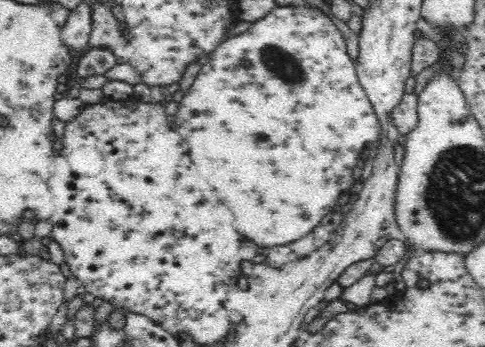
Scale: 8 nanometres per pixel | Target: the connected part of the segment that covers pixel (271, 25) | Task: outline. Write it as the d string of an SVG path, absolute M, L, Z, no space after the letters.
M280 5L278 8L270 10L258 22L254 22L248 32L224 40L206 60L202 60L200 72L196 74L192 86L182 94L182 102L178 106L178 112L168 117L171 124L174 124L174 130L178 134L182 134L182 138L186 140L186 144L190 148L192 162L206 160L206 162L212 162L218 168L218 172L222 172L220 174L222 180L216 188L216 194L234 212L236 230L259 246L285 245L307 235L316 226L320 226L324 214L331 213L332 208L338 205L338 198L354 184L356 176L362 168L358 164L363 162L364 150L371 146L372 142L378 142L381 134L379 118L374 112L368 95L358 81L355 61L347 53L343 34L329 16L308 6L286 7Z

